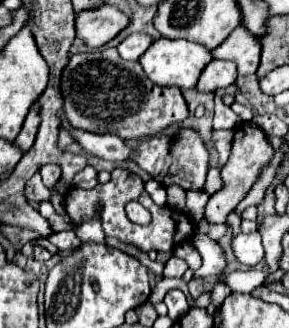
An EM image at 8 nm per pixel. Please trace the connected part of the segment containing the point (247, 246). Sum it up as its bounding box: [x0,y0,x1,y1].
[232,233,264,265]

